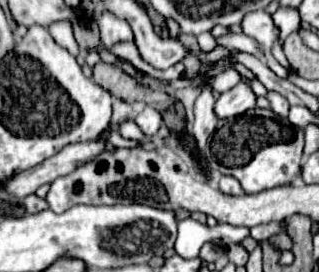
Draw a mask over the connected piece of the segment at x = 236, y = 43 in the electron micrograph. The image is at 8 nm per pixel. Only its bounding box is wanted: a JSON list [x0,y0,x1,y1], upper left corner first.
[217,34,264,59]

